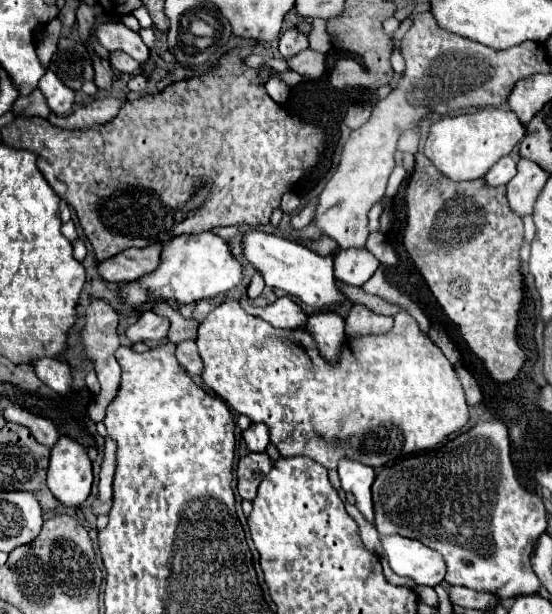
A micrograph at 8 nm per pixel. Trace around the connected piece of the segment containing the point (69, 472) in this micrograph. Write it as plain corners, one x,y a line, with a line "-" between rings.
61,436
51,448
47,488
63,506
81,506
93,484
91,460
85,448
69,436

